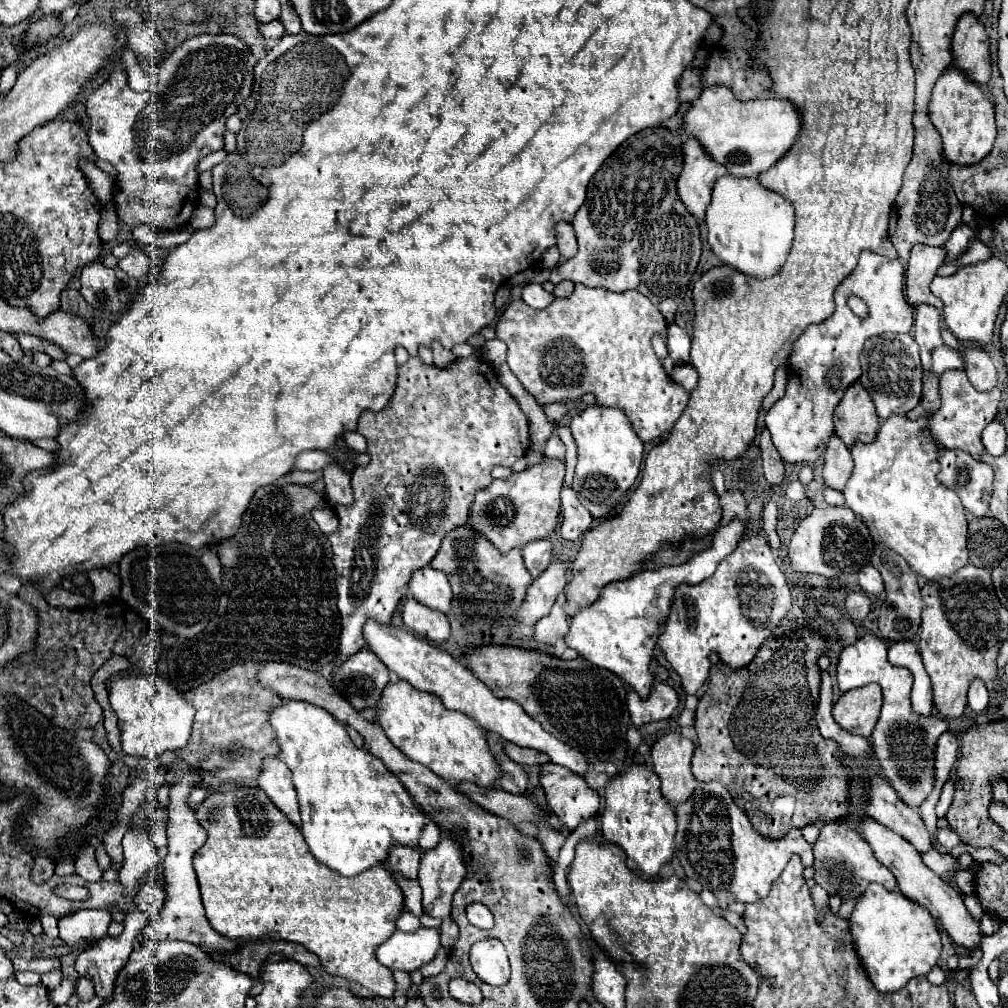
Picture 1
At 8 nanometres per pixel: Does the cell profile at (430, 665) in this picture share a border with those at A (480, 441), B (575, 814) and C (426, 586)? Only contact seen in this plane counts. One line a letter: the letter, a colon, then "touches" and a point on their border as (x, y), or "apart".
A: touches (363, 625)
B: touches (567, 768)
C: apart

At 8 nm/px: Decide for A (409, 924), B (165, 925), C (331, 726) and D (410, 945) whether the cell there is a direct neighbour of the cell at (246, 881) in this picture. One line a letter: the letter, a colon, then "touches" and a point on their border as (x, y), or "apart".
A: touches (397, 918)
B: touches (198, 882)
C: touches (326, 864)
D: touches (377, 957)

